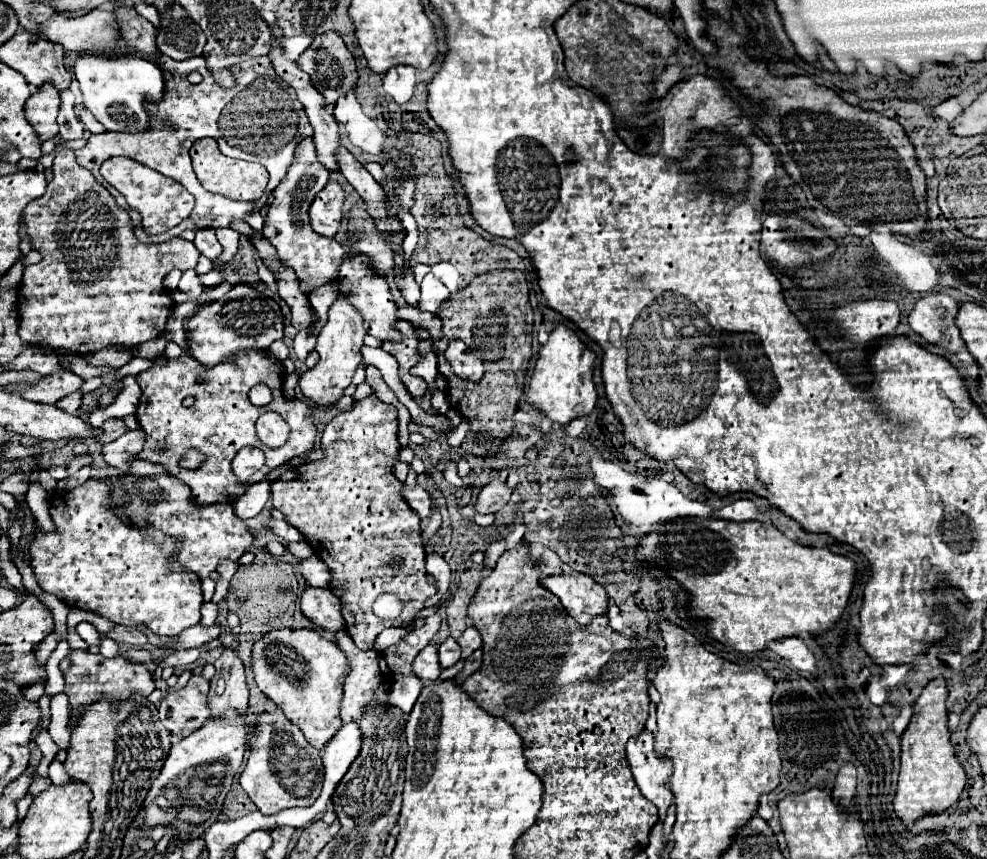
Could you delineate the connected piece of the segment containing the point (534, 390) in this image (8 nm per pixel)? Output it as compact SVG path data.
M559 324L549 334L547 344L541 348L541 358L537 358L535 372L531 376L527 402L543 410L559 426L569 424L573 418L587 416L597 402L595 382L591 382L595 358L597 358L595 352L591 352L571 328L567 328L565 324Z

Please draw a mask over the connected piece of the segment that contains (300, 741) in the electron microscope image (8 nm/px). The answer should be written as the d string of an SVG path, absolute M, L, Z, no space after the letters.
M281 710L257 718L255 740L249 748L249 760L241 772L239 784L263 814L275 814L293 806L311 806L321 792L323 764L321 752L305 740L301 730L285 718Z

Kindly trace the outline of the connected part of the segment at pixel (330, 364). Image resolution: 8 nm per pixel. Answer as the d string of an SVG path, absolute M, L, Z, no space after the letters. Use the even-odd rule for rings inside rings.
M339 292L335 302L331 304L327 316L329 316L327 324L321 328L321 332L317 336L317 346L315 346L315 350L319 352L321 358L315 368L303 372L299 378L301 392L307 398L311 398L317 406L331 406L343 396L343 390L351 384L351 378L353 378L357 366L363 360L361 346L363 346L363 338L367 336L365 326L361 322L361 314L357 314L357 310L353 310L353 304L349 302L349 294Z

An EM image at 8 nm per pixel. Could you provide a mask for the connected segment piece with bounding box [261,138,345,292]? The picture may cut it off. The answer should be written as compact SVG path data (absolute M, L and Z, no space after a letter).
M303 138L301 144L297 144L295 148L295 158L285 178L273 190L275 200L269 206L261 230L263 236L269 238L271 244L277 248L279 260L297 272L303 292L311 292L321 284L339 280L339 268L345 258L345 248L335 238L319 236L309 226L309 216L307 216L309 204L317 196L317 192L327 184L327 180L329 180L329 170L325 170L325 166L321 166L321 162L317 160L313 138Z

